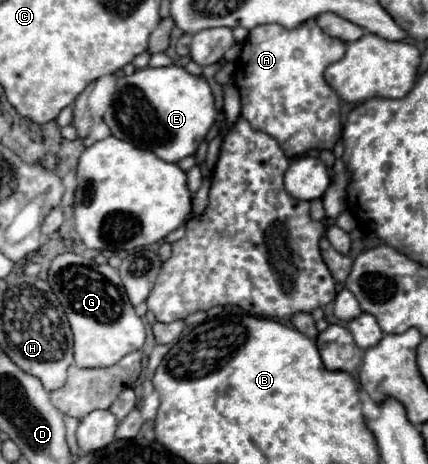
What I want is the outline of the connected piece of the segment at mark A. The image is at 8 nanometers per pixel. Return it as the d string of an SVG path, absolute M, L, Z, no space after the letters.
M308 20L294 30L286 30L280 24L264 24L250 30L242 52L236 62L234 84L240 92L242 112L240 116L250 122L254 130L266 132L278 140L280 148L286 152L288 158L310 150L332 150L336 140L340 138L342 124L340 124L340 98L338 94L326 84L324 70L338 62L346 52L346 44L342 40L326 36L316 20Z

